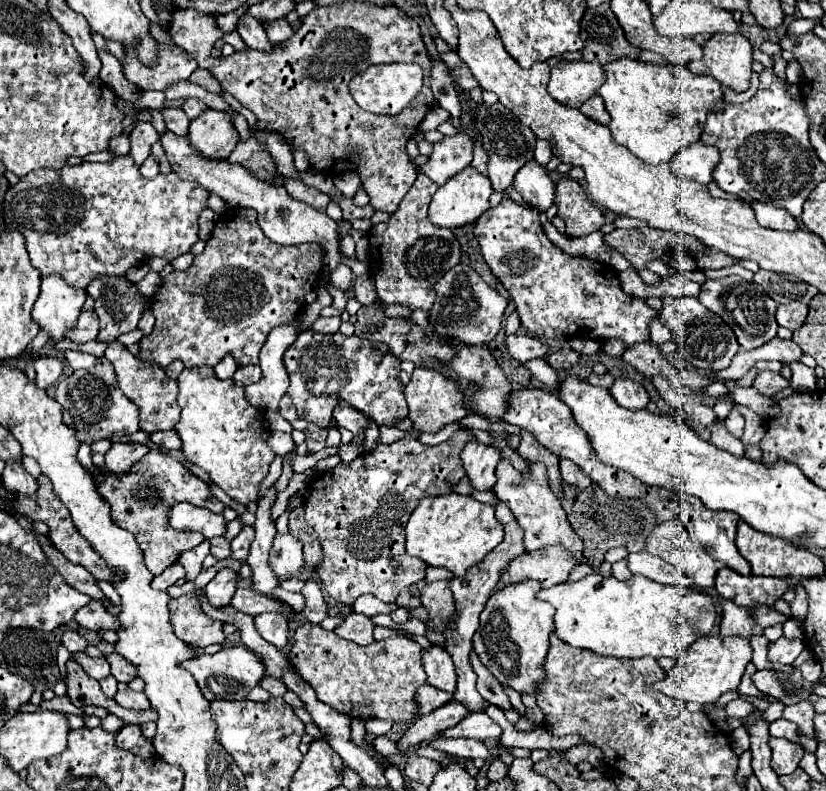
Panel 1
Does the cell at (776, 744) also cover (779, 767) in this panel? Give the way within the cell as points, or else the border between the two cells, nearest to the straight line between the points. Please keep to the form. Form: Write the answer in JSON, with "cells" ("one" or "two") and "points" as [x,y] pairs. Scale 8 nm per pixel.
{"cells":"one","points":[[785,755]]}

